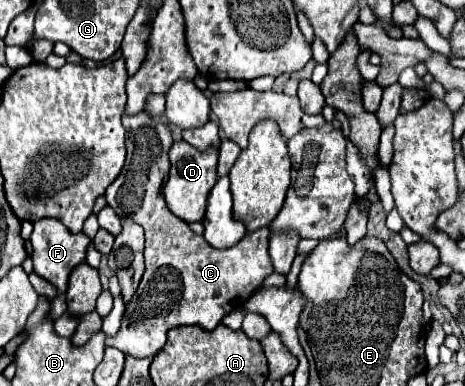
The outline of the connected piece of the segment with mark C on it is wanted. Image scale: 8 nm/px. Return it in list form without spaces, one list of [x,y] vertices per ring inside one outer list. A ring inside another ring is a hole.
[[[124,113],[122,123],[128,133],[128,137],[126,137],[128,157],[126,157],[126,165],[124,165],[120,177],[106,189],[106,201],[120,219],[128,217],[144,229],[144,233],[146,233],[146,249],[144,249],[146,271],[144,271],[144,277],[140,281],[136,295],[126,305],[124,315],[130,315],[130,317],[124,317],[118,335],[106,337],[106,345],[118,347],[122,353],[132,353],[136,357],[154,357],[160,351],[160,347],[164,345],[168,329],[178,327],[178,325],[200,325],[202,329],[212,331],[224,315],[238,309],[240,305],[244,305],[244,301],[248,301],[248,297],[252,297],[252,293],[256,293],[256,289],[262,287],[262,281],[274,271],[270,255],[268,255],[268,233],[270,231],[266,227],[260,231],[252,231],[252,233],[244,235],[240,239],[240,243],[236,243],[234,247],[228,247],[228,249],[210,247],[202,235],[192,233],[188,223],[178,219],[176,215],[172,215],[164,203],[162,185],[168,179],[168,171],[170,171],[168,151],[174,141],[168,123],[164,123],[158,117],[152,117],[148,113],[136,113],[136,115]]]

